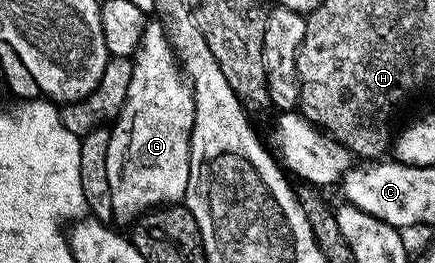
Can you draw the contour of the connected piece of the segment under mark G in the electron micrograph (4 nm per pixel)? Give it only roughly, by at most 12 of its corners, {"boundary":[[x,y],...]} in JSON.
{"boundary":[[146,24],[107,143],[116,220],[187,191],[195,99]]}

